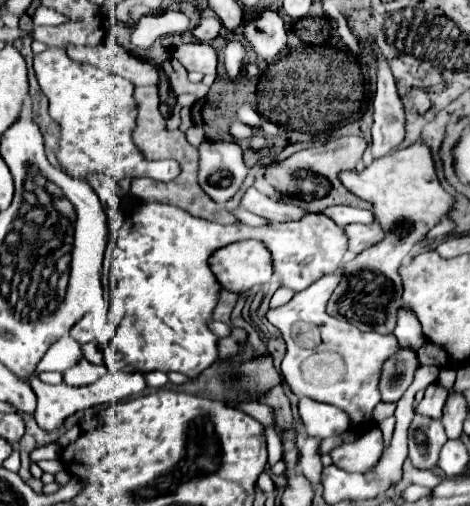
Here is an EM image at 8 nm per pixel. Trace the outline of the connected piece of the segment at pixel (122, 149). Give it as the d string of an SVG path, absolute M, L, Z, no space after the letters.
M48 48L42 54L34 56L34 70L42 92L48 96L50 102L50 116L62 126L62 138L58 144L58 160L66 174L74 178L84 178L88 172L106 172L116 182L122 178L136 178L136 176L150 176L154 180L168 182L178 176L180 168L178 162L148 162L140 154L140 150L132 144L132 130L136 120L136 104L132 98L132 84L110 70L94 68L88 62L74 62L68 58L66 50L62 48Z

